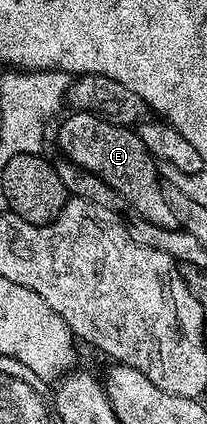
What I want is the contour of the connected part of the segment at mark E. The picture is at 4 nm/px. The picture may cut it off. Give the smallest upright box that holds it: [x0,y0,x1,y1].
[56,111,179,228]

